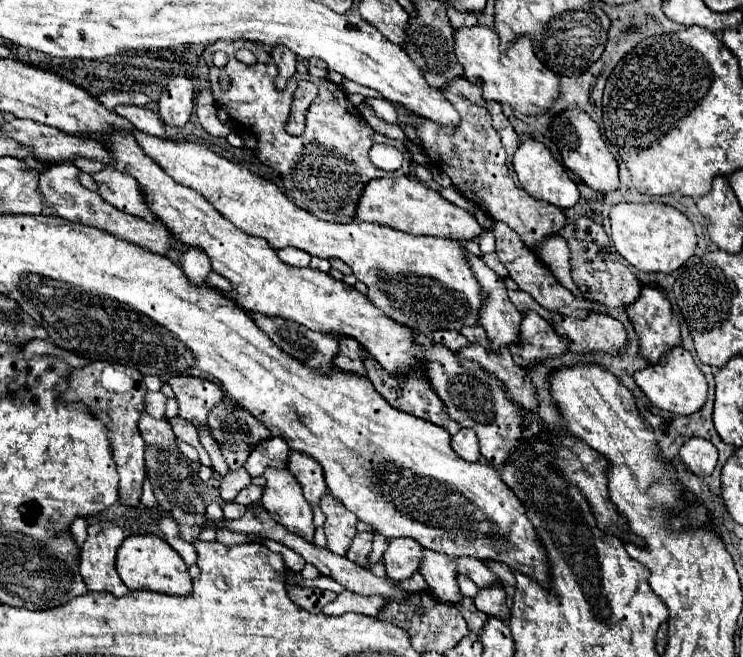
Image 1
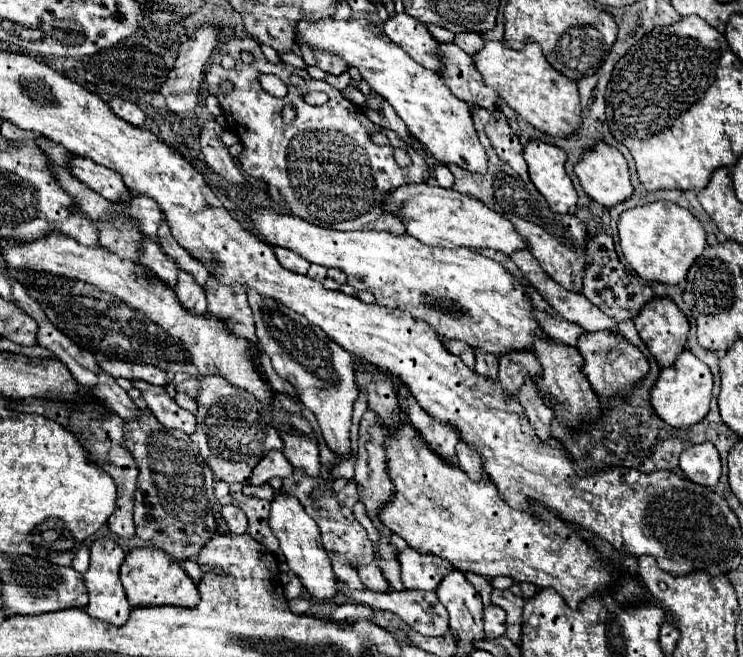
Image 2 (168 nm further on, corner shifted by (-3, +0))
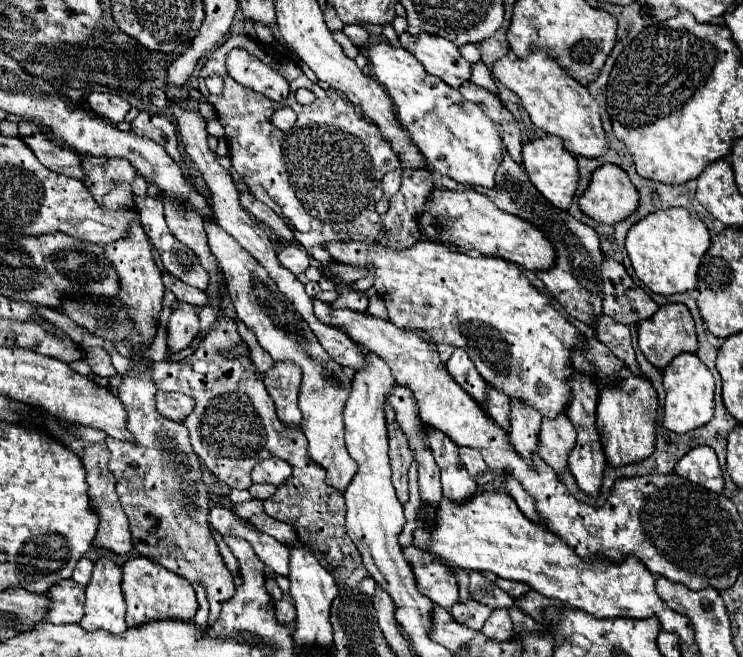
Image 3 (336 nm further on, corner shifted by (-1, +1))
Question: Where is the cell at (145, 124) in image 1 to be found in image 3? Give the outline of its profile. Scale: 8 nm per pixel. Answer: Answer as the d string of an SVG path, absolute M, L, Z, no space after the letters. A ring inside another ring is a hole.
M97 92L89 94L87 104L89 104L89 108L93 112L105 116L109 122L113 120L115 124L123 122L125 116L127 116L127 112L131 110L131 106L129 106L127 100L123 100L119 96L111 96L111 94L97 94Z

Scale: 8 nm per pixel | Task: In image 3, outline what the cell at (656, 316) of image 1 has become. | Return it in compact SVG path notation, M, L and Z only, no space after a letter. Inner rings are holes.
M665 304L649 320L641 320L639 322L639 348L645 354L645 358L659 370L663 370L677 354L695 352L697 336L695 336L695 322L689 314L689 308L685 304Z

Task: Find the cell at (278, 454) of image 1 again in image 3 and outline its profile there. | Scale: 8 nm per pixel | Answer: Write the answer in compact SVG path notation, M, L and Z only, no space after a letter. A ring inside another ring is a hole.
M267 458L263 462L259 462L255 468L253 468L253 482L257 484L273 484L273 486L279 486L283 484L285 480L289 480L291 476L291 464L287 464L285 460L277 460L277 458Z

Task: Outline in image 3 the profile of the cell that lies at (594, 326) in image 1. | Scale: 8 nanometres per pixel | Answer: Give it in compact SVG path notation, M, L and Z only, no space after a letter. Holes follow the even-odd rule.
M631 374L629 378L621 380L621 384L599 384L597 430L611 466L639 462L653 452L657 404L657 392L643 374Z

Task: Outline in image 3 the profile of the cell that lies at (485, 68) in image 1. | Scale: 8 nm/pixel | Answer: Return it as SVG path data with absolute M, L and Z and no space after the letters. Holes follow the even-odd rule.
M533 50L525 60L503 56L501 60L493 62L491 74L505 88L519 96L523 108L537 128L563 140L567 152L589 158L599 158L607 152L607 138L601 126L595 98L587 92L585 86L567 76L563 68L559 68L559 64L543 50Z

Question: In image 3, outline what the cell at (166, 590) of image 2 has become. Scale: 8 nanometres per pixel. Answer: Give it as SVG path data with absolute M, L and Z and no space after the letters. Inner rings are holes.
M133 556L123 564L123 598L127 602L127 626L137 626L143 622L159 620L159 618L179 618L179 620L191 620L199 608L193 586L169 572L167 568L161 568L161 564L149 560L147 556Z

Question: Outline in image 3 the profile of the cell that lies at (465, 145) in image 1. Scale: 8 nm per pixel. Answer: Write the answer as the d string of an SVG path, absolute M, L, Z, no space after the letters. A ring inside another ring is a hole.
M505 152L499 168L497 168L497 188L473 188L487 198L495 202L495 206L503 212L509 212L513 216L519 216L521 220L537 226L543 230L547 240L551 240L555 248L555 264L549 270L537 270L537 278L547 286L549 294L559 300L559 304L577 320L589 324L593 316L601 314L601 248L599 248L599 238L597 232L569 216L567 212L561 212L559 208L553 208L541 192L531 184L525 168L517 164L509 152Z

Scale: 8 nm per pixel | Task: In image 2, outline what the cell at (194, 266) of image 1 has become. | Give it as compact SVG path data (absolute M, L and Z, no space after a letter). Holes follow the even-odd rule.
M179 271L179 285L175 287L175 295L183 309L195 315L205 315L207 311L207 299L205 289L195 283L195 279L189 273Z

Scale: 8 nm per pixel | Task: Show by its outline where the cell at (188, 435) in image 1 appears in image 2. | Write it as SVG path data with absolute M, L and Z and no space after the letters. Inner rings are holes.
M131 379L133 387L137 387L143 395L143 399L147 401L147 407L151 409L151 413L157 417L159 423L163 423L167 429L181 429L185 433L193 433L195 431L195 417L181 409L163 387L155 387L147 381L141 379Z

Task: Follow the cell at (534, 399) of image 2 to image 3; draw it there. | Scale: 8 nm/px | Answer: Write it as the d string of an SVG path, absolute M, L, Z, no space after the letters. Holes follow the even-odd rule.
M564 413L555 418L543 418L539 430L539 456L557 472L561 474L567 466L569 448L575 444L575 428L571 420Z

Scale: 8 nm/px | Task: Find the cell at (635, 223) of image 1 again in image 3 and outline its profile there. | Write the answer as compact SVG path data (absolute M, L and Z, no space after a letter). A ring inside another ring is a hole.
M685 208L653 212L641 222L635 222L625 238L625 248L637 278L651 292L665 296L693 290L697 286L697 268L709 244L709 230L703 220Z

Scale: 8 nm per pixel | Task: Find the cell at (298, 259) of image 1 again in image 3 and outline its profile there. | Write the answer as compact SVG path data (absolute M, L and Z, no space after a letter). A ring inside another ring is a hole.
M283 246L281 252L277 254L277 258L295 276L301 274L301 272L305 272L309 268L309 256L307 256L307 252L301 250L301 248L297 248L297 246Z

